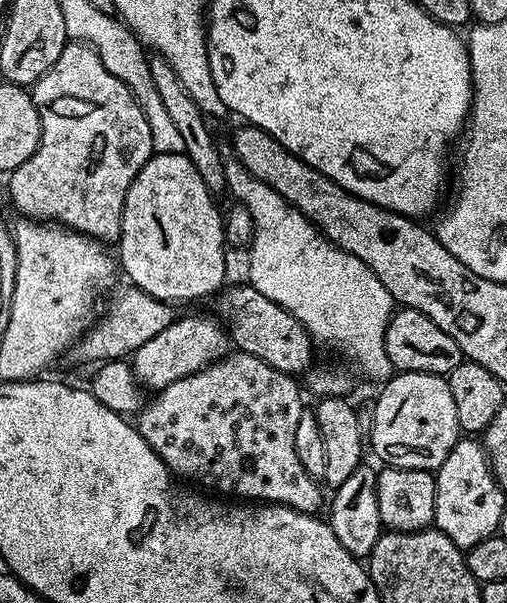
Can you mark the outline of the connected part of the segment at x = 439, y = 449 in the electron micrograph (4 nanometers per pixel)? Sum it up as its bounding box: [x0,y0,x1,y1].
[368,372,462,472]

